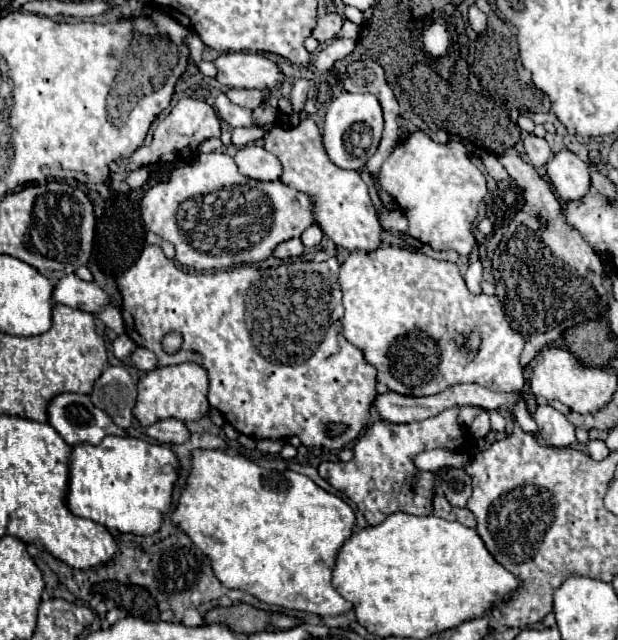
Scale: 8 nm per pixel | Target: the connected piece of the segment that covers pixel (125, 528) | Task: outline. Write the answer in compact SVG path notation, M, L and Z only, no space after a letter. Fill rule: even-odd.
M112 435L100 445L76 445L72 447L68 509L120 533L156 533L172 507L172 491L178 481L178 467L170 463L178 463L170 445L148 443L136 437Z

